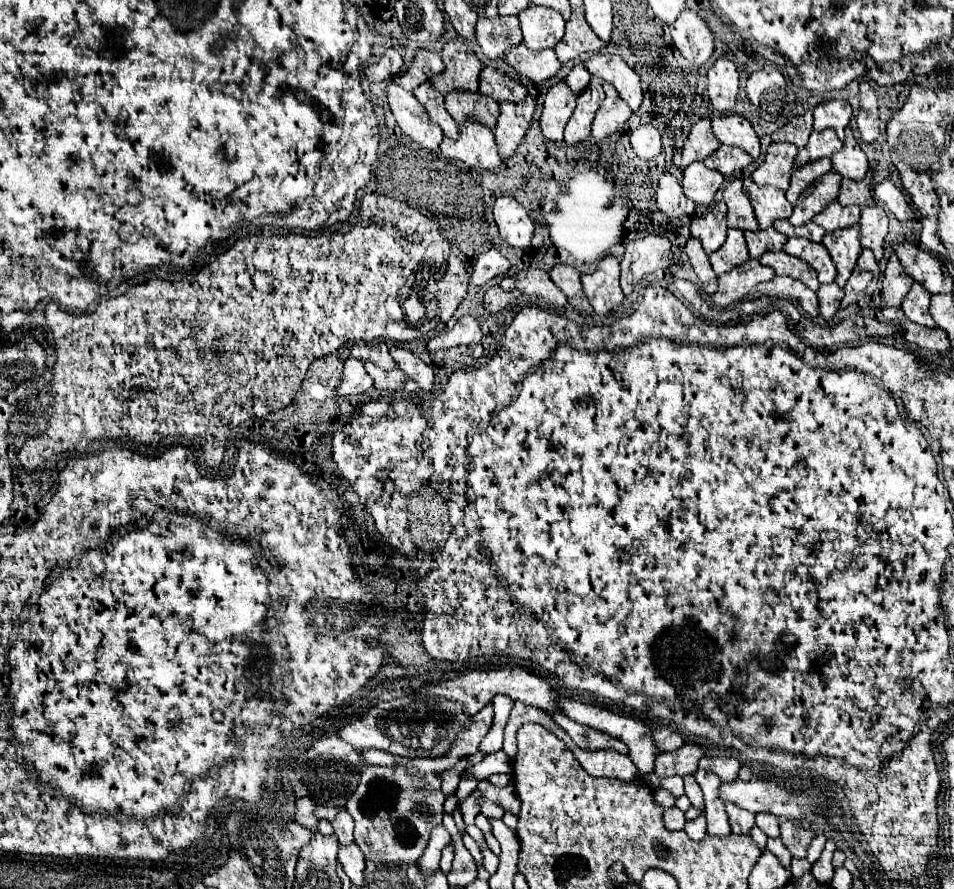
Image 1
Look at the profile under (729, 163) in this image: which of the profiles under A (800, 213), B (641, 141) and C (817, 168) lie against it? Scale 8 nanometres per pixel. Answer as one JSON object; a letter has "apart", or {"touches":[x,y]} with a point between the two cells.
{"A":"apart","B":"apart","C":"apart"}

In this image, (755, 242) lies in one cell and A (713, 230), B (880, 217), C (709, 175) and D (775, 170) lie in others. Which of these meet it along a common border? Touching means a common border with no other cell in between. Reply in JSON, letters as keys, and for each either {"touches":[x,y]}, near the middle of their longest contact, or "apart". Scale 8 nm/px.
{"A":"apart","B":"apart","C":"apart","D":"apart"}

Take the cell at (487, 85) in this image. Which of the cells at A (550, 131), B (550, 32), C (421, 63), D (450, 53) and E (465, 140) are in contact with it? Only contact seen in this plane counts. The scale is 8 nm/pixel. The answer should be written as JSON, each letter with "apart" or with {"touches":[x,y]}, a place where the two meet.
{"A":"apart","B":"apart","C":"apart","D":{"touches":[478,78]},"E":"apart"}

